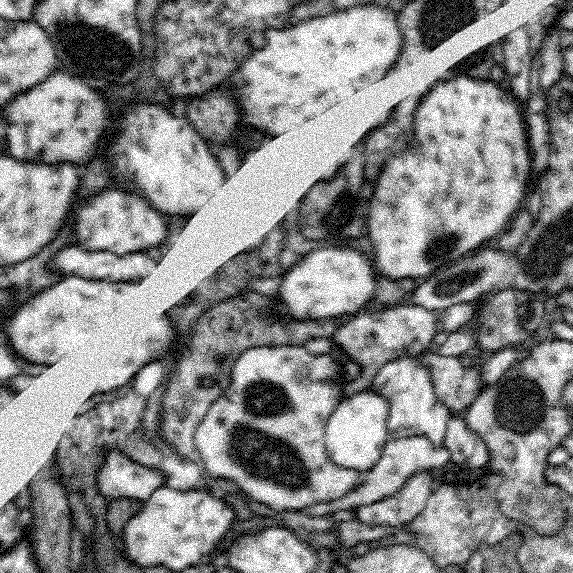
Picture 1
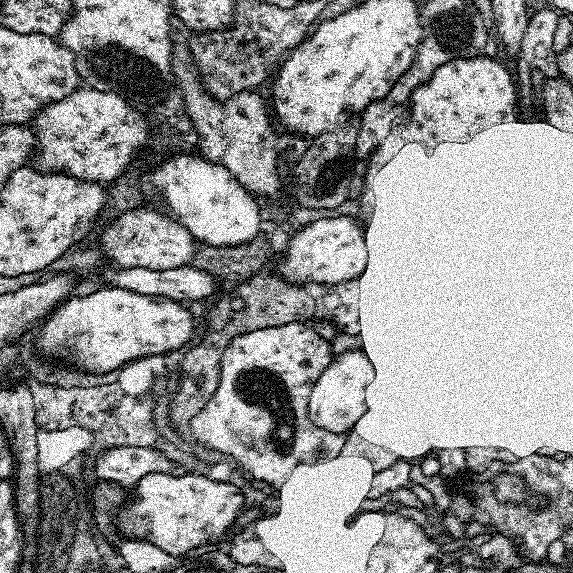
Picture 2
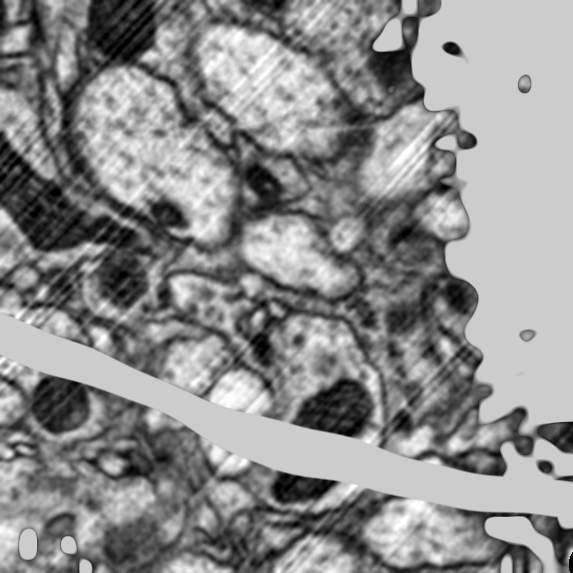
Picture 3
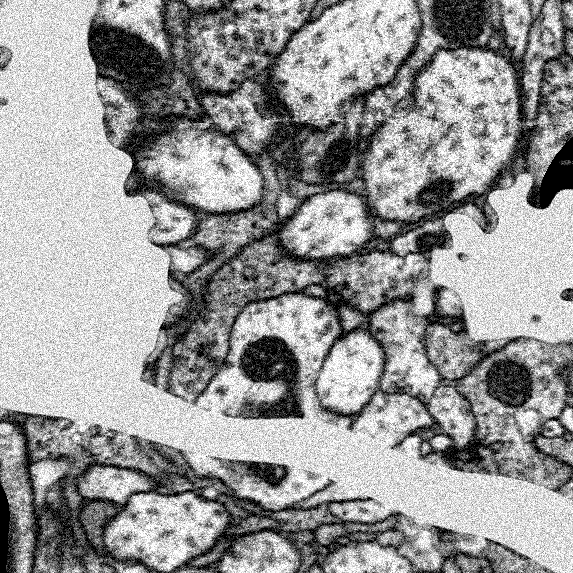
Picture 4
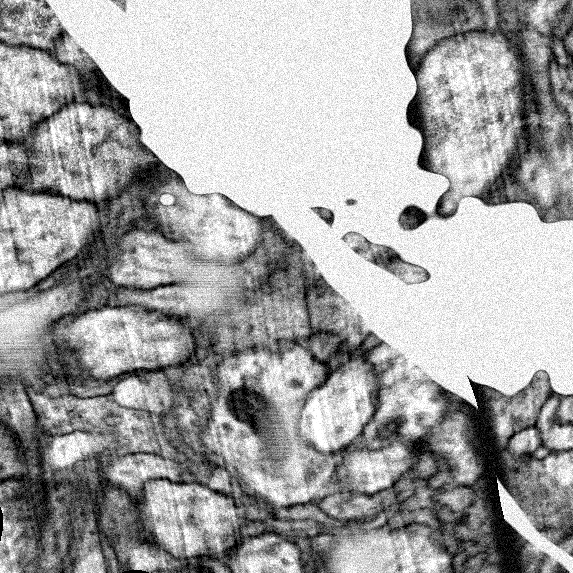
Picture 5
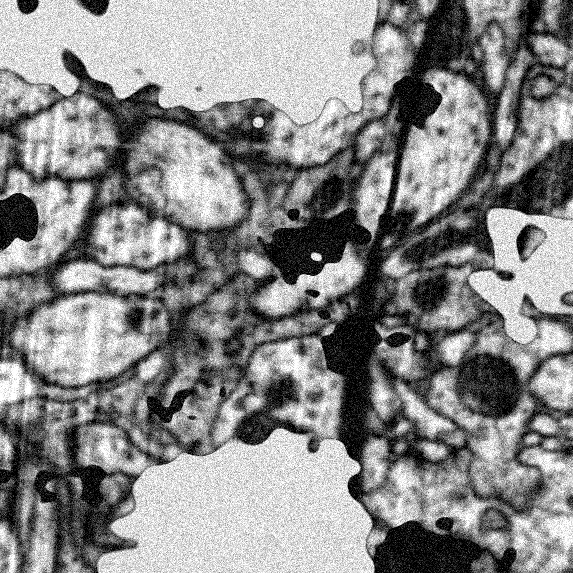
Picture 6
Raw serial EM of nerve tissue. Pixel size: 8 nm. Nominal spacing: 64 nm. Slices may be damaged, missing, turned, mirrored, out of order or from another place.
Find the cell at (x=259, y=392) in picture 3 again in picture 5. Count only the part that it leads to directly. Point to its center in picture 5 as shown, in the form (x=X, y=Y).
(x=333, y=414)

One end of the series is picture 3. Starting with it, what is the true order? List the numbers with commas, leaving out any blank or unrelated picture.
3, 6, 1, 4, 2, 5

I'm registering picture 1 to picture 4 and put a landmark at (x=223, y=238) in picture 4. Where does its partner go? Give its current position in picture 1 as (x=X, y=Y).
(x=226, y=284)

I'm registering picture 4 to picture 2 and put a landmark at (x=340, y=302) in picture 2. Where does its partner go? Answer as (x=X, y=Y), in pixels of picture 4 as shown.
(x=351, y=272)

